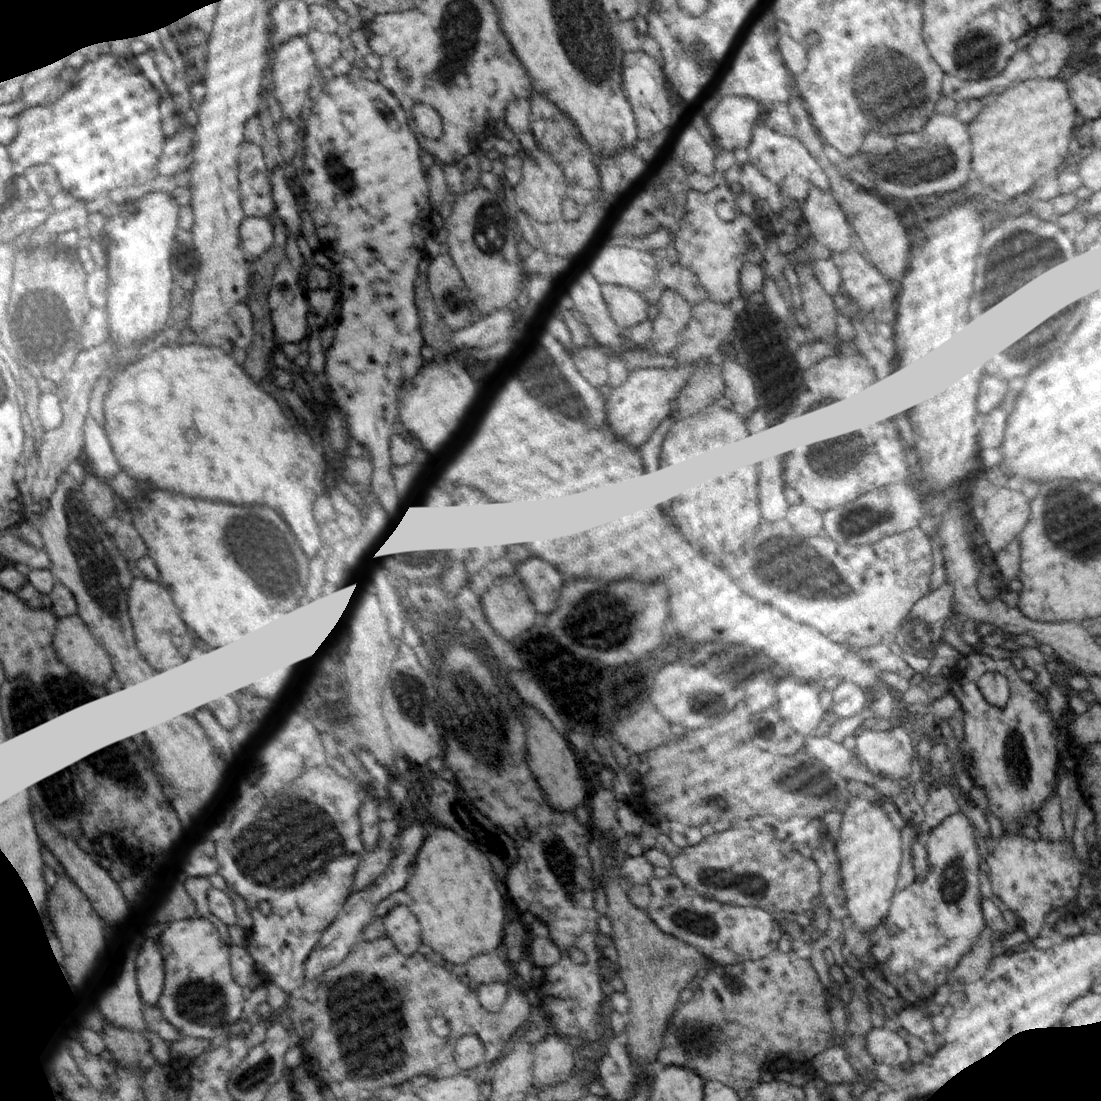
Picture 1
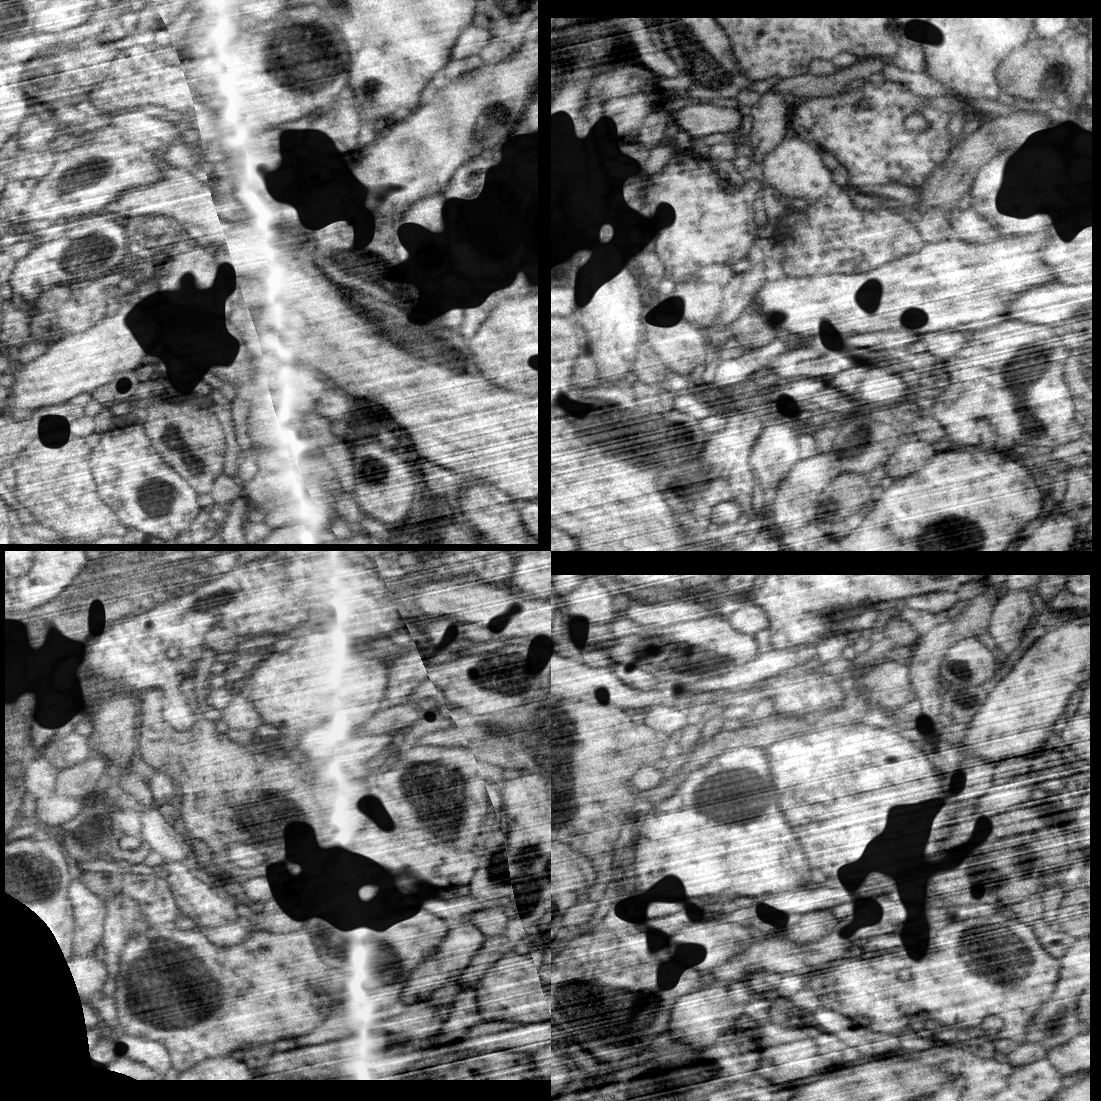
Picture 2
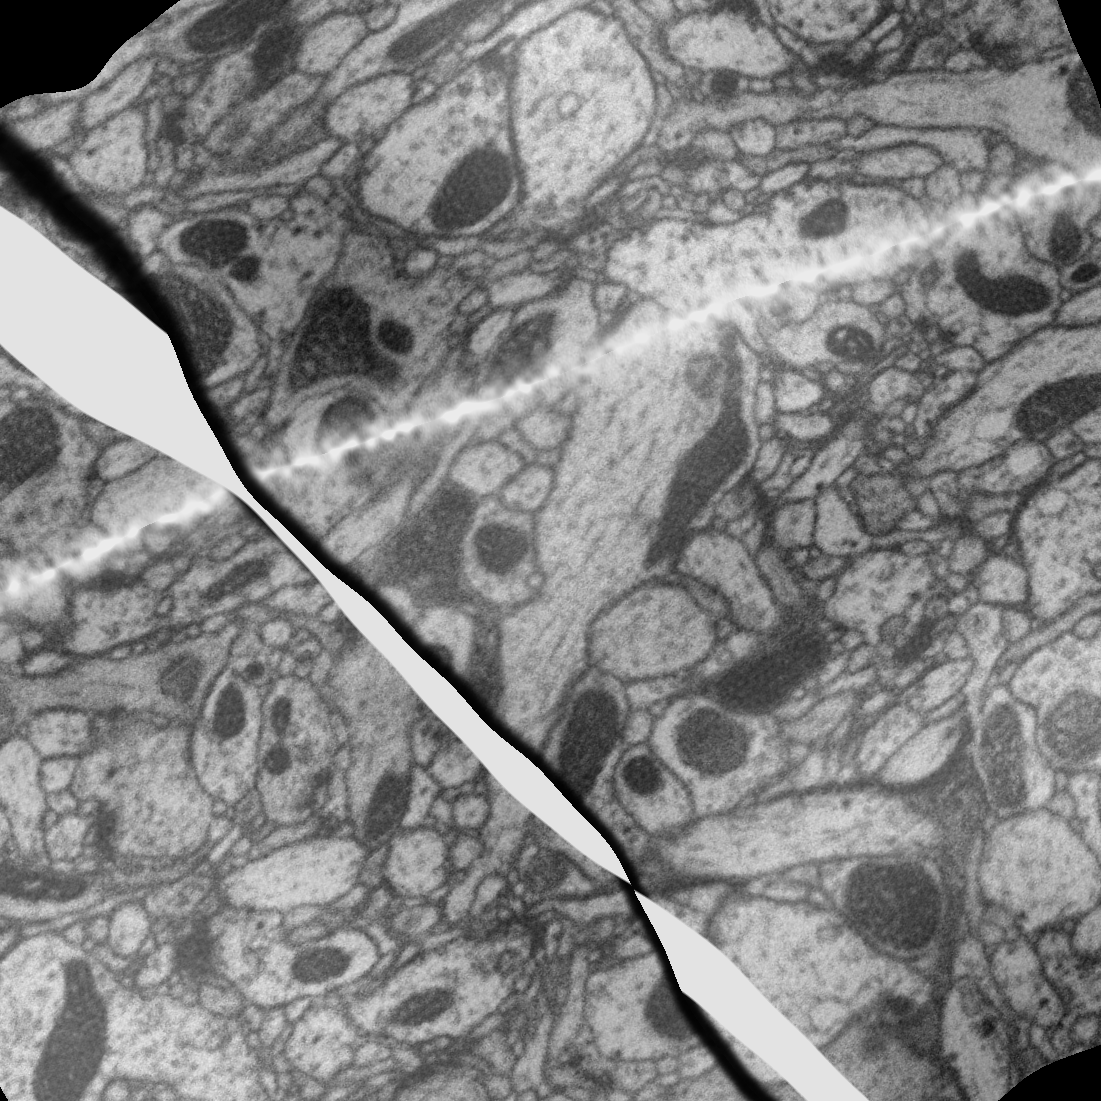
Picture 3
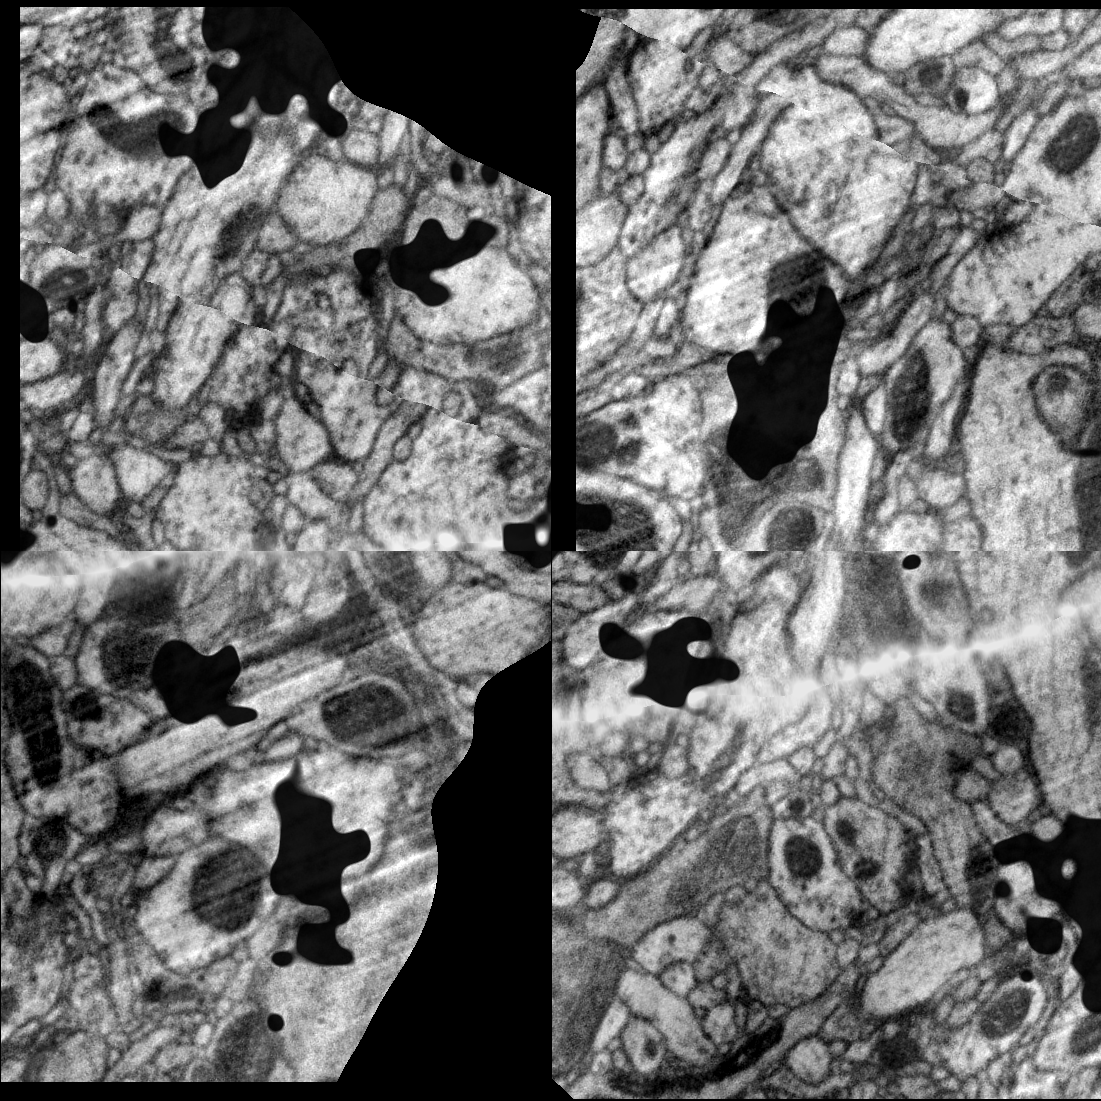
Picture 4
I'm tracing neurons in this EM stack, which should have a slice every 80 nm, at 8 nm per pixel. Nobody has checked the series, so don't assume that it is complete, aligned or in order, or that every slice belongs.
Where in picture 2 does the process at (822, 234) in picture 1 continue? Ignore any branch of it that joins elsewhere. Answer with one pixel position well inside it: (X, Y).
(699, 119)

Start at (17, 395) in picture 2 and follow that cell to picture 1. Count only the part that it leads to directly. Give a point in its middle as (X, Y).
(869, 850)

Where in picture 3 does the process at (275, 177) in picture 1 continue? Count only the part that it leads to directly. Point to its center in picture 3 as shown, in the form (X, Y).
(773, 183)

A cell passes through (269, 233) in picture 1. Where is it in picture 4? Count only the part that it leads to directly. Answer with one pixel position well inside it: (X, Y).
(972, 90)

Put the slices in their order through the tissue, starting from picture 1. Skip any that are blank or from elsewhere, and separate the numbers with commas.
1, 3, 4, 2

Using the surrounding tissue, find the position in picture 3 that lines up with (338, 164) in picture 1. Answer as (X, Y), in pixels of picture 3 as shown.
(843, 213)

